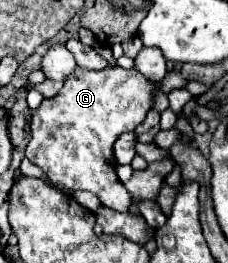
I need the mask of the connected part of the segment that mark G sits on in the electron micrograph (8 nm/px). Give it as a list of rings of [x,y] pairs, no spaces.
[[[76,69],[76,73],[64,81],[64,87],[56,97],[44,99],[42,105],[32,111],[32,139],[26,147],[26,157],[42,167],[48,179],[52,179],[60,189],[90,191],[98,195],[102,205],[126,213],[132,199],[116,175],[118,163],[114,159],[114,143],[122,133],[134,131],[144,121],[152,107],[156,89],[169,94],[184,85],[186,81],[182,75],[174,71],[155,85],[136,69]]]

